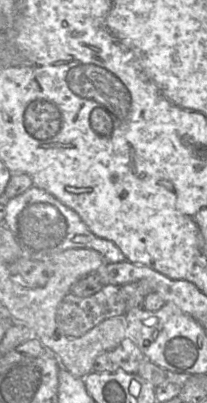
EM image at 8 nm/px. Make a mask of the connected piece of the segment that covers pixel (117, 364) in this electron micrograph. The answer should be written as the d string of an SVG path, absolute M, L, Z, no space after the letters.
M126 337L117 347L100 354L94 364L94 372L116 372L123 370L127 373L137 373L144 354L130 338Z

